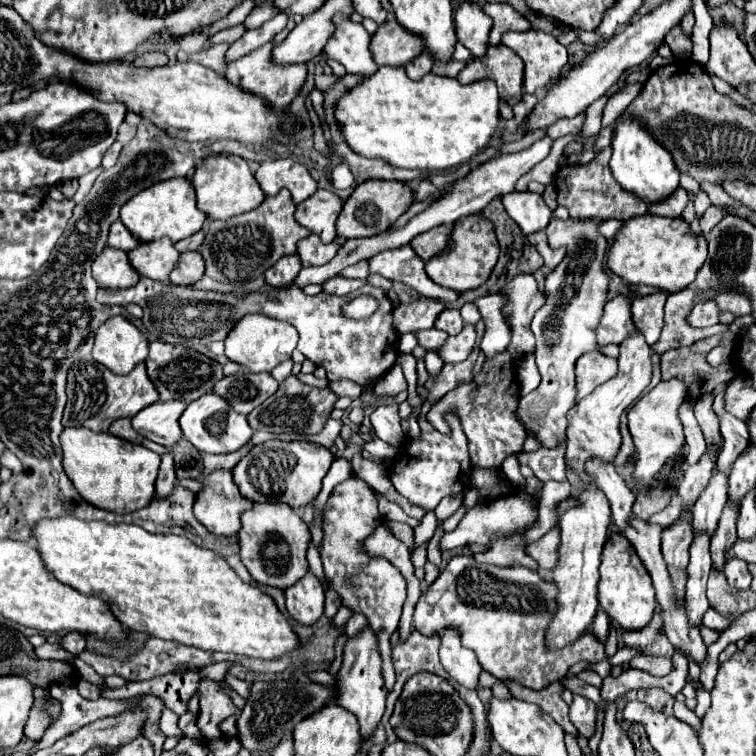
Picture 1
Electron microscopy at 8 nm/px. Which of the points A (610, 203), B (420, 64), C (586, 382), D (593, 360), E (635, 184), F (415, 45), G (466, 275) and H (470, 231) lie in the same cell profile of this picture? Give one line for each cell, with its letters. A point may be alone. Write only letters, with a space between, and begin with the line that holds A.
A
B
C D
E
F
G H

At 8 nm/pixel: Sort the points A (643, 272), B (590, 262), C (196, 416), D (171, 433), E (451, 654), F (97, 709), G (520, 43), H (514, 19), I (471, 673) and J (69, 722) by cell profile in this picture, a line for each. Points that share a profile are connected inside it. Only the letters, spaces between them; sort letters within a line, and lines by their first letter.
A
B
C
D
E I
F J
G
H

